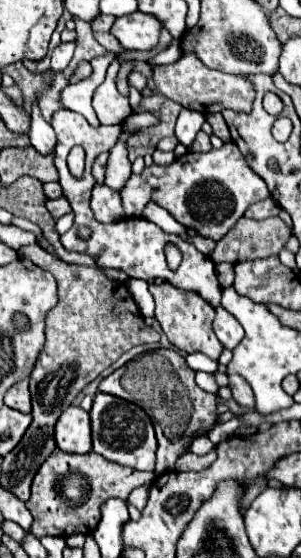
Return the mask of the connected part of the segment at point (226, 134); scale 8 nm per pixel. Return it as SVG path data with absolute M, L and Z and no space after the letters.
M216 113L216 115L208 115L206 119L208 119L208 123L212 125L214 135L218 135L222 141L230 141L230 131L228 131L226 121L222 119L222 115L220 115L220 113Z

